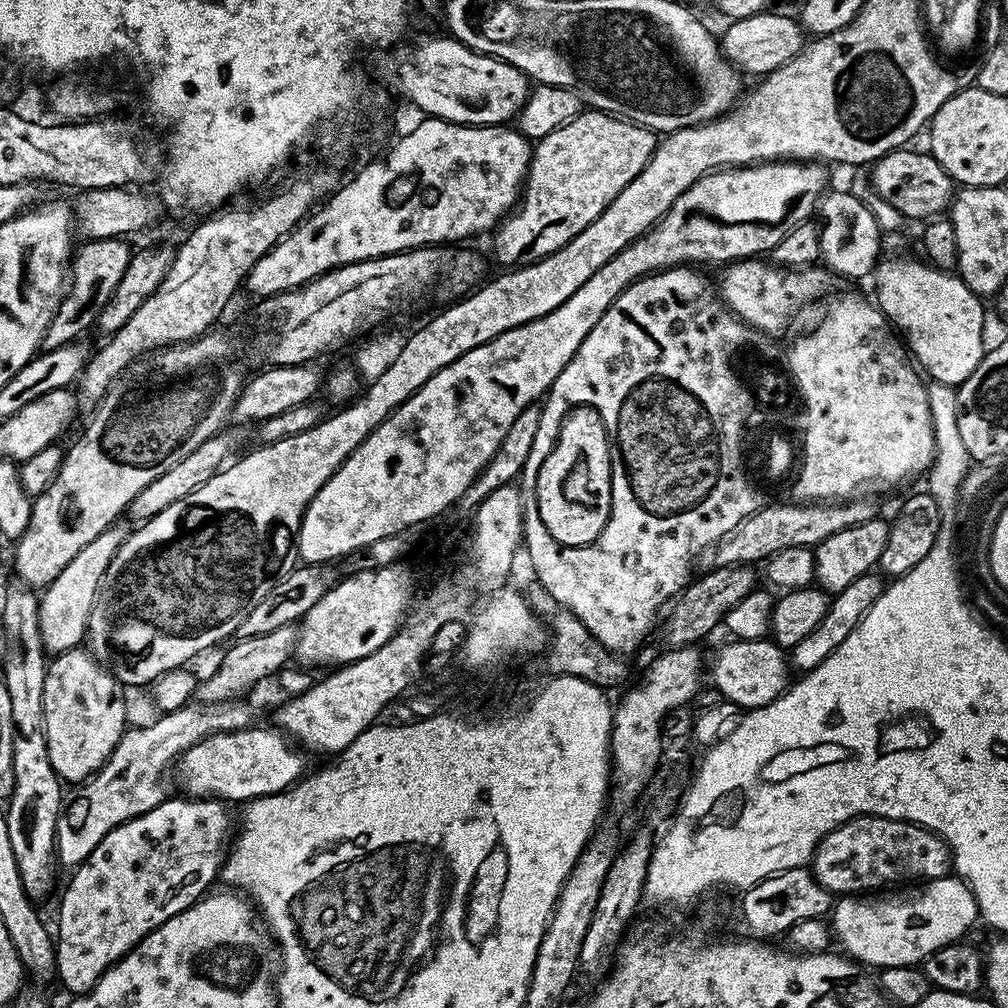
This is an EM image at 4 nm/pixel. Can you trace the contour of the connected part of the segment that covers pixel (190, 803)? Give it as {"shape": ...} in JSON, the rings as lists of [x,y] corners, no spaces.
{"shape":[[[165,798],[154,810],[110,830],[73,871],[76,873],[60,900],[60,921],[54,932],[56,975],[72,994],[90,991],[108,968],[131,952],[149,932],[162,926],[162,922],[196,903],[221,875],[234,836],[229,805],[211,798],[183,799]]]}

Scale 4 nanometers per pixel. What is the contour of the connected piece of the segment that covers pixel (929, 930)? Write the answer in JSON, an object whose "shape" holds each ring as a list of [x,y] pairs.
{"shape":[[[955,875],[944,876],[941,880],[930,880],[917,896],[905,900],[875,900],[872,894],[844,894],[833,903],[830,913],[830,927],[839,951],[861,966],[873,964],[876,970],[885,968],[907,968],[919,965],[934,950],[947,944],[957,943],[968,932],[972,923],[977,923],[976,899],[972,889]]]}

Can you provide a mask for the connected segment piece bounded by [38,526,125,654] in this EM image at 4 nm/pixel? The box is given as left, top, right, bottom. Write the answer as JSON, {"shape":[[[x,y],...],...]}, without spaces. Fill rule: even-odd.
{"shape":[[[113,526],[98,534],[90,546],[82,546],[70,562],[54,578],[51,584],[43,589],[40,596],[40,613],[38,614],[38,626],[42,634],[45,653],[57,654],[69,651],[71,648],[81,647],[88,630],[88,619],[92,613],[92,607],[96,596],[100,593],[100,582],[104,579],[106,570],[114,558],[114,554],[124,541],[125,533],[119,532],[119,527]]]}

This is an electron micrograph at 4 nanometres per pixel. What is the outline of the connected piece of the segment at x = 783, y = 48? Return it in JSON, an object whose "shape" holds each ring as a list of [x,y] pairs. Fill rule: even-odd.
{"shape":[[[765,10],[754,14],[752,17],[733,20],[722,36],[722,51],[724,57],[740,69],[741,73],[748,72],[755,78],[763,78],[769,72],[786,66],[804,51],[806,47],[806,33],[803,24],[799,23],[795,15],[783,16],[780,12]]]}

